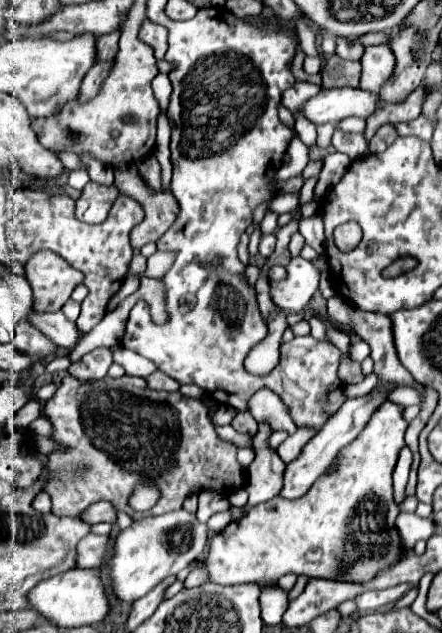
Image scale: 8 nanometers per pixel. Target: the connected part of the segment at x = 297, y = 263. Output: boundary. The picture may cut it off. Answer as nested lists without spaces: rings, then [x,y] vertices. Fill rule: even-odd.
[[[293,257],[285,267],[287,275],[279,281],[269,281],[271,301],[287,313],[299,313],[319,285],[319,271],[303,257]]]

